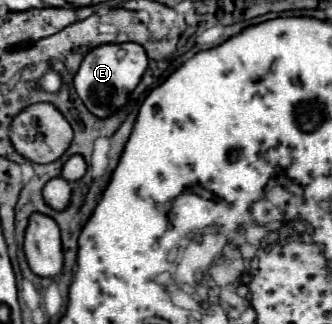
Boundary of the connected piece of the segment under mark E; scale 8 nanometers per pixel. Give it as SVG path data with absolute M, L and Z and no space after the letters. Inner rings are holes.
M126 42L126 50L120 44L102 44L86 54L80 70L74 76L74 88L84 102L84 106L98 118L108 118L118 112L126 102L130 92L138 86L142 74L148 68L148 56L140 44ZM124 52L120 58L118 54Z

